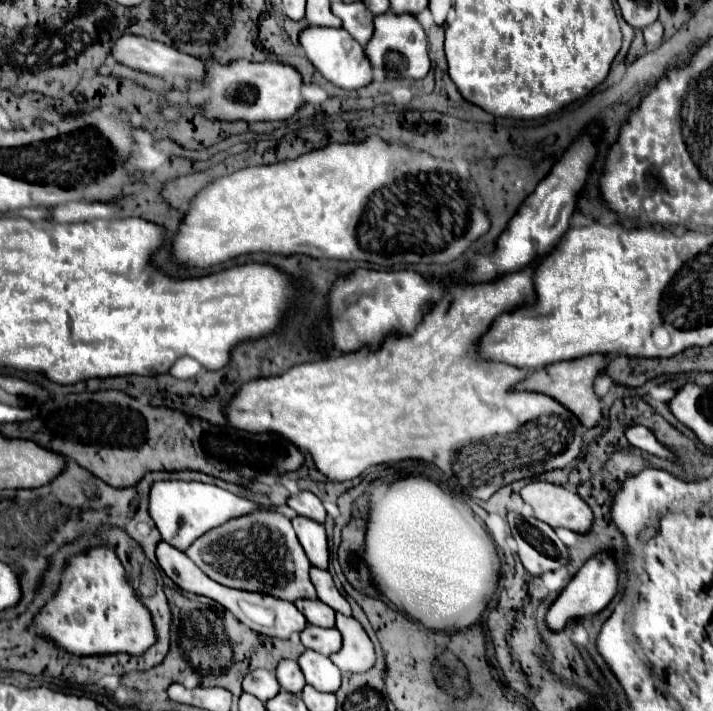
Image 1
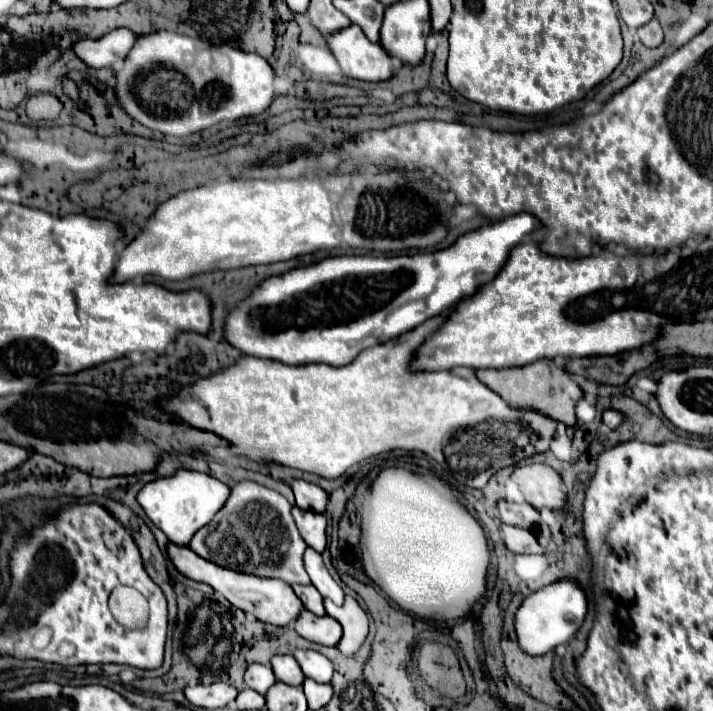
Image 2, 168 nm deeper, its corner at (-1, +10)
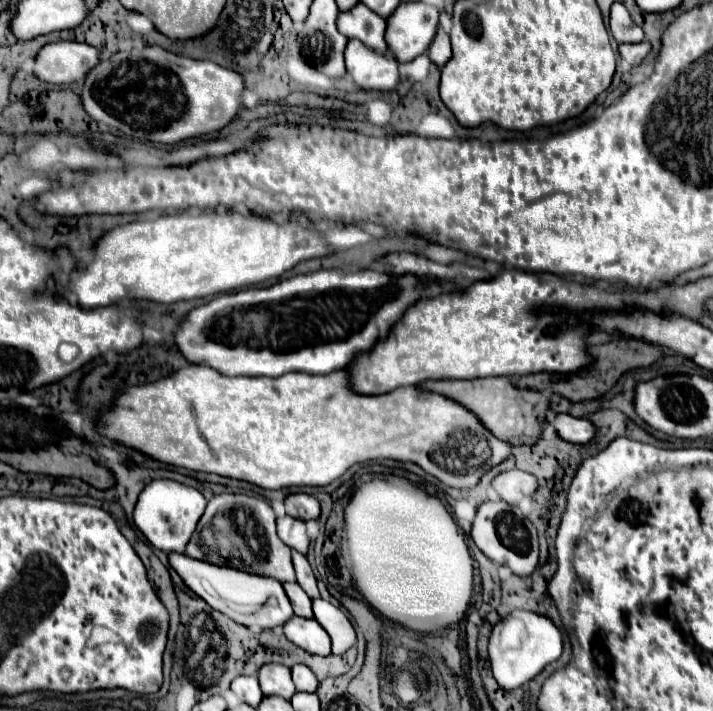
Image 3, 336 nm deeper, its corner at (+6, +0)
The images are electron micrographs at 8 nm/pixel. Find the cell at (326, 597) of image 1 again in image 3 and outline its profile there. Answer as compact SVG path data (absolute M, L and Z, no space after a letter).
M293 552L293 566L295 566L295 572L297 572L297 584L307 592L307 596L321 598L321 594L317 590L315 574L313 574L307 558L303 554L299 554L299 552Z

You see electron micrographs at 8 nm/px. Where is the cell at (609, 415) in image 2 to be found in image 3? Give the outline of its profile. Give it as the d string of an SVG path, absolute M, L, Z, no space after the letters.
M559 414L551 424L559 432L559 436L567 442L587 444L595 438L595 424L585 418L573 418L569 414Z

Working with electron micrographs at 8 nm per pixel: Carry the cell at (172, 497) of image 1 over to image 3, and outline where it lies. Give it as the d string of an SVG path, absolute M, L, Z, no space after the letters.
M153 480L139 494L139 500L133 512L133 522L145 534L149 544L153 544L155 548L163 552L183 552L205 508L207 508L207 500L197 488L185 486L175 480Z

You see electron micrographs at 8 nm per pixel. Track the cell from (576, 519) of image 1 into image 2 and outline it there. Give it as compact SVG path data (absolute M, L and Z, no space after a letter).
M546 464L518 466L510 478L518 484L526 502L534 508L546 506L552 510L560 510L566 504L566 496L560 490L562 478L554 468Z

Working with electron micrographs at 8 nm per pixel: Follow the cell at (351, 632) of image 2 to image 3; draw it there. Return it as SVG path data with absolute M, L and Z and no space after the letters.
M313 600L315 620L325 628L333 642L333 654L345 654L357 642L357 634L349 618L327 600Z

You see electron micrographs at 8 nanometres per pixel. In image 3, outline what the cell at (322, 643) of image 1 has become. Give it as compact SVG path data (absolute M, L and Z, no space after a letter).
M293 616L285 624L285 636L295 646L311 654L317 654L317 656L331 654L331 640L327 632L317 624L317 620L299 620L299 616Z

